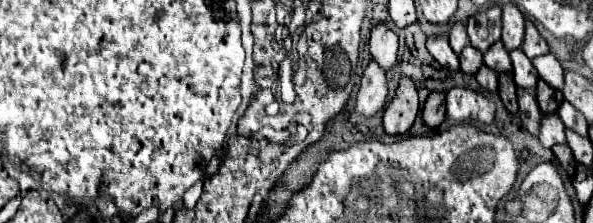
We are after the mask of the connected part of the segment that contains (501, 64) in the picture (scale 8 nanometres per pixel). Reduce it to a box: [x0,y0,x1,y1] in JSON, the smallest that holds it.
[483,44,513,74]

